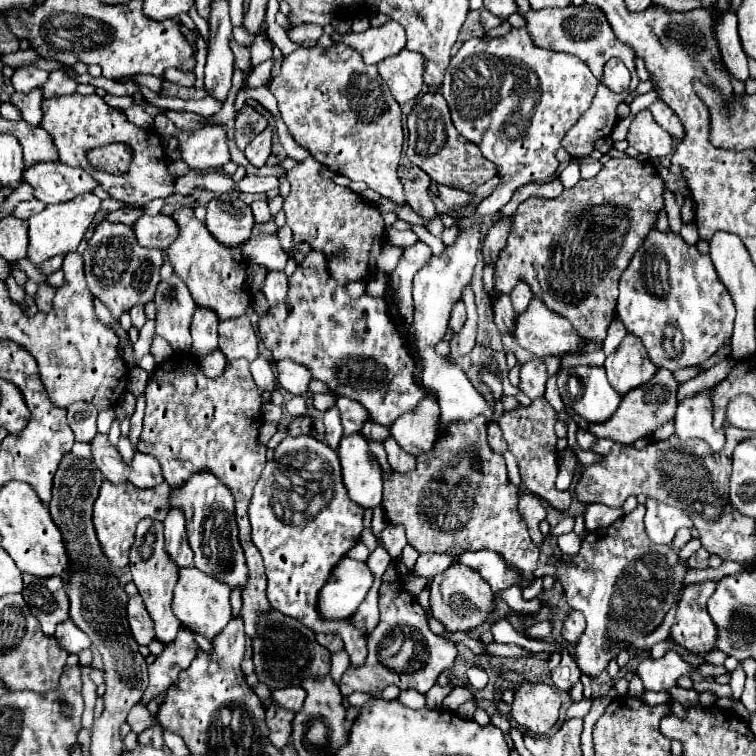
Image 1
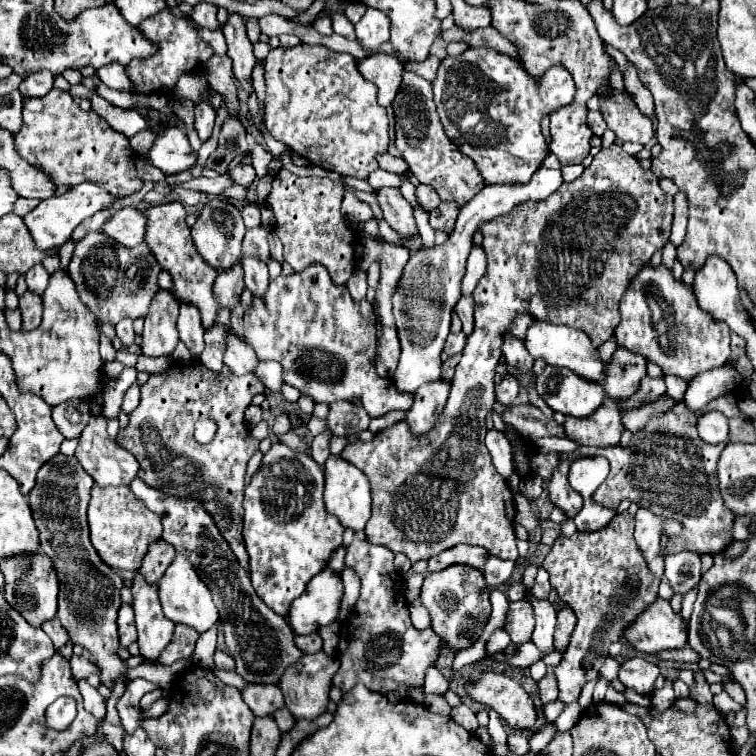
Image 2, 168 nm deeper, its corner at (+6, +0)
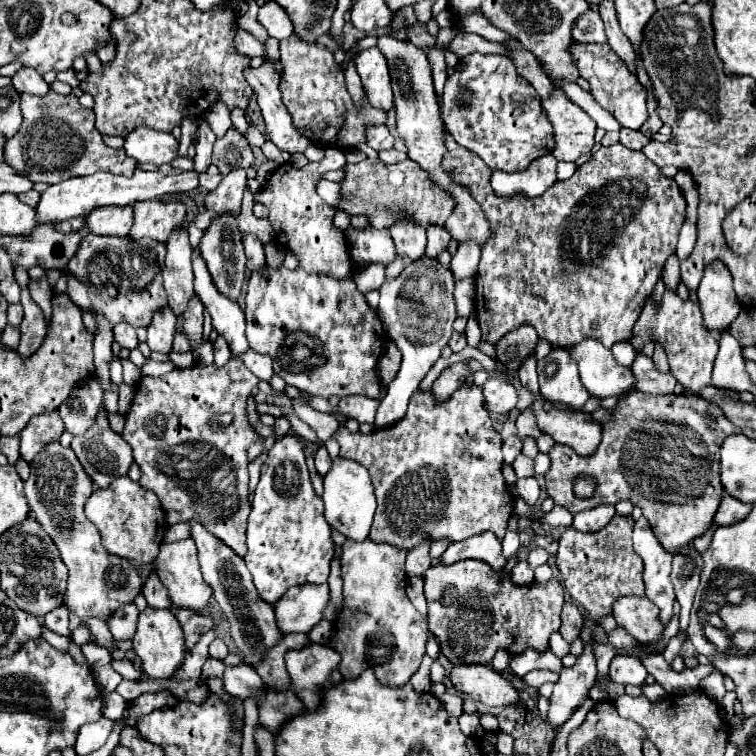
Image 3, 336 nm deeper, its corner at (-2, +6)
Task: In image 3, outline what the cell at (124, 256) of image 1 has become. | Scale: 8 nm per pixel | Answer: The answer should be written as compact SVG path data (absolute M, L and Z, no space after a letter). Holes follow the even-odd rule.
M89 233L83 237L79 251L73 255L67 269L87 285L95 313L103 315L113 325L125 321L133 327L147 327L157 307L167 305L167 293L161 279L163 261L163 243L159 243L159 249L155 247L155 257L151 257L149 249L143 249L129 237L103 237Z

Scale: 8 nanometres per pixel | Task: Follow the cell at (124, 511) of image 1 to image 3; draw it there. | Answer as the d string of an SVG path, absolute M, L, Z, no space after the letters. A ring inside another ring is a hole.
M117 477L107 489L93 491L93 495L85 503L85 515L99 529L101 543L111 555L131 559L137 563L155 561L159 545L163 543L167 531L167 521L165 511L153 491L143 489L129 477Z

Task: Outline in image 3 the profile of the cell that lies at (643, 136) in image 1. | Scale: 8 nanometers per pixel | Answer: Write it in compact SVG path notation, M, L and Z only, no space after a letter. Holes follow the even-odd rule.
M573 43L573 57L577 59L577 67L581 71L581 77L591 83L591 95L595 101L607 109L623 127L627 129L639 129L647 119L647 91L637 81L633 73L617 59L615 51L609 45L585 45L585 43Z

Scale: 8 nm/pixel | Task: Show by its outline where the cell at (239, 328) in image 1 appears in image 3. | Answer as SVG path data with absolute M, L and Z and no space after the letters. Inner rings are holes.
M221 335L213 341L213 355L215 355L215 365L217 365L217 367L227 365L227 361L231 359L229 345L225 343L225 339L221 339Z

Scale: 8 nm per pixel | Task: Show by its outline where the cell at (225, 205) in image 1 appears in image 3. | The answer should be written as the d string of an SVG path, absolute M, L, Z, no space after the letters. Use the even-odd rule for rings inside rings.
M219 215L217 219L211 221L209 229L203 233L201 243L199 243L199 251L201 257L207 261L209 273L213 277L213 283L217 285L217 289L229 297L229 299L237 299L241 285L245 281L245 251L243 251L243 233L237 225L237 215Z

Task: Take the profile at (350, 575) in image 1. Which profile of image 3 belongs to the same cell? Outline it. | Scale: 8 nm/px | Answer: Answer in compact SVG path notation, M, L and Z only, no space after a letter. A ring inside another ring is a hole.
M309 583L293 587L275 603L277 625L283 633L309 633L323 619L327 603L327 583Z

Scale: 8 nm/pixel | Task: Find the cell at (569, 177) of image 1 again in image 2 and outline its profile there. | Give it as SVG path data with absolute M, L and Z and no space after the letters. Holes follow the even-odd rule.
M539 167L533 179L525 185L485 185L461 209L455 231L441 247L421 247L411 253L409 263L405 265L401 275L401 283L397 283L397 289L393 293L393 317L401 341L401 357L393 381L397 383L397 389L401 389L401 393L415 393L423 383L433 383L441 379L441 351L449 335L451 313L461 297L461 279L465 275L465 261L471 251L471 239L473 233L479 229L481 221L505 215L515 205L525 201L543 201L553 191L557 191L561 183L563 177L559 169Z

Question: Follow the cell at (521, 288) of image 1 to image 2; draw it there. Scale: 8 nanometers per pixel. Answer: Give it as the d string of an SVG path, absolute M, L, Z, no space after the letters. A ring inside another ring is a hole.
M525 313L519 315L519 317L513 321L513 327L511 327L513 337L525 341L525 333L527 333L527 329L529 329L531 323L533 323L533 317L529 317L529 315L525 315Z

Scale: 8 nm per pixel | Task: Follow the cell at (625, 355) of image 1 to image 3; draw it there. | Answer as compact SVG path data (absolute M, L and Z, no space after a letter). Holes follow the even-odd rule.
M637 353L631 371L635 375L635 387L641 393L671 393L677 383L671 373L657 373L651 357L643 353Z

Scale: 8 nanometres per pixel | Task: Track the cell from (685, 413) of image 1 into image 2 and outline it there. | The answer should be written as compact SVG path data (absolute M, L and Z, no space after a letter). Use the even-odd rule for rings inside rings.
M731 365L709 369L705 373L699 373L693 381L689 381L683 401L687 403L689 409L699 411L709 401L737 389L741 385L741 381L743 381L741 375Z

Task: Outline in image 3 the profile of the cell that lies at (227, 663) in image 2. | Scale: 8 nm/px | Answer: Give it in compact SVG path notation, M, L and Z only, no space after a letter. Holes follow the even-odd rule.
M219 637L209 645L209 655L215 657L215 659L221 659L221 661L223 661L223 659L227 657L227 653L229 653L229 649L227 649L227 645L223 643L223 639L219 639Z

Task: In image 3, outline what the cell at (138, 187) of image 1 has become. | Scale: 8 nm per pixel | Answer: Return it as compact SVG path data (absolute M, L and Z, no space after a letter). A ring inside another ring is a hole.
M49 91L43 97L21 95L21 113L23 127L21 131L9 139L5 145L5 159L15 171L21 175L29 175L29 179L43 183L61 183L69 177L93 175L97 171L107 171L115 175L131 177L137 161L129 159L123 149L111 149L103 143L103 135L95 127L95 113L79 105L77 97L59 95Z

